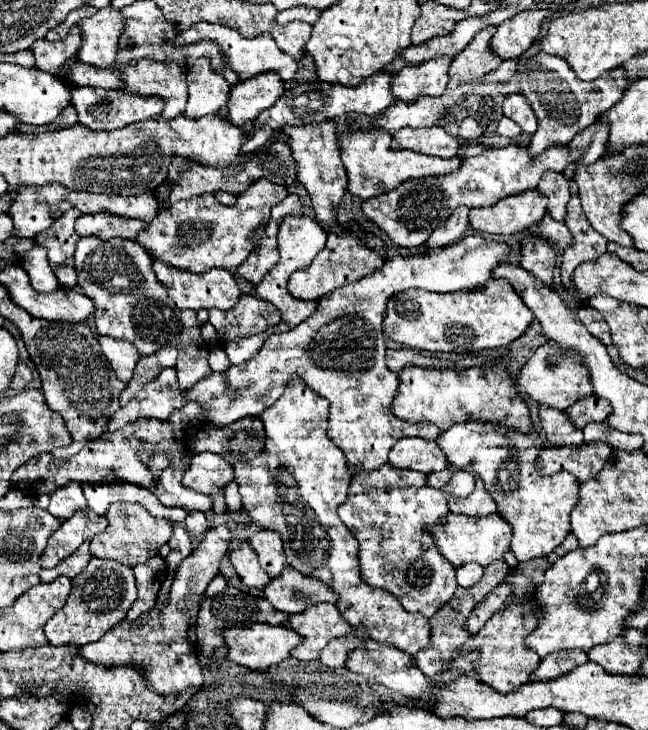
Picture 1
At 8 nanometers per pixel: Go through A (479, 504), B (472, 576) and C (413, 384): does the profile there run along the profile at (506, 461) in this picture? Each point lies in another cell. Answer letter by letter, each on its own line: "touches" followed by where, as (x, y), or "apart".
A: touches (496, 504)
B: apart
C: touches (487, 422)

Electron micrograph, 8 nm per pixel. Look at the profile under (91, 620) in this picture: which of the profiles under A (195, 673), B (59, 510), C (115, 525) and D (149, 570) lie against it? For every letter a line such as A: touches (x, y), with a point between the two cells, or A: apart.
A: touches (103, 634)
B: apart
C: touches (114, 560)
D: touches (136, 593)

